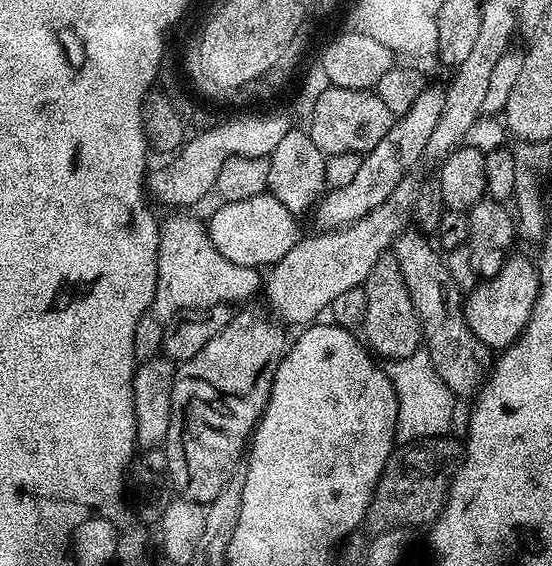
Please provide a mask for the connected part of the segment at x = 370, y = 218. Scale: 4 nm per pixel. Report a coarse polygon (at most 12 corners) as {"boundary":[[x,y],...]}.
{"boundary":[[403,178],[351,226],[300,238],[266,272],[270,314],[307,325],[362,287],[412,220]]}

